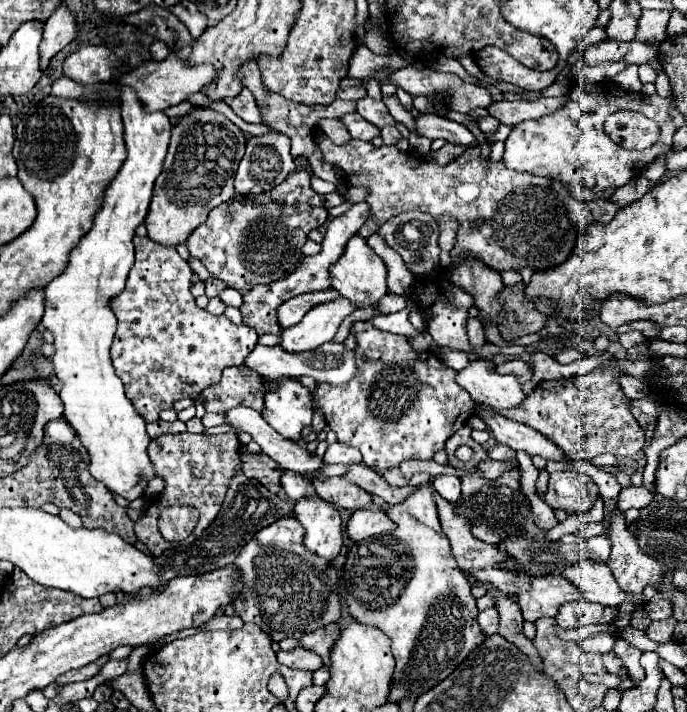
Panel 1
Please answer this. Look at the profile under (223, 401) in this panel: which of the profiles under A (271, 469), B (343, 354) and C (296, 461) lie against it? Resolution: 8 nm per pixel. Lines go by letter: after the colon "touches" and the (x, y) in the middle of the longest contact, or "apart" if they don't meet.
A: apart
B: touches (253, 370)
C: touches (245, 406)

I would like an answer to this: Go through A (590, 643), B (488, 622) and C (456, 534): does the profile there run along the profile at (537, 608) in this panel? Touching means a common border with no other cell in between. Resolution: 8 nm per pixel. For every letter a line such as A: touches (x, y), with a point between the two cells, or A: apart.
A: apart
B: apart
C: touches (525, 589)

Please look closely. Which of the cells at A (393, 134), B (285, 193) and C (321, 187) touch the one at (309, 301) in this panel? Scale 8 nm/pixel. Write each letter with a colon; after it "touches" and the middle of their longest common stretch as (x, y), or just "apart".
A: apart
B: apart
C: apart

